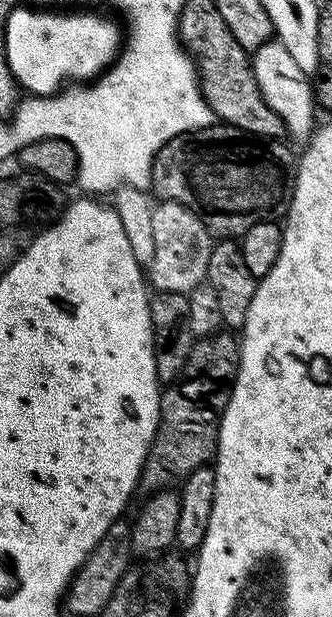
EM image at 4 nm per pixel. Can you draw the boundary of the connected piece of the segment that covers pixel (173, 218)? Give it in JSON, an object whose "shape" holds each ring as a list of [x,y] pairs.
{"shape":[[[167,200],[152,206],[154,228],[154,258],[150,265],[150,282],[160,292],[178,292],[179,294],[191,294],[195,286],[201,285],[207,279],[208,265],[210,264],[210,252],[214,245],[213,235],[208,232],[208,225],[204,223],[201,215],[194,213],[177,202]]]}

